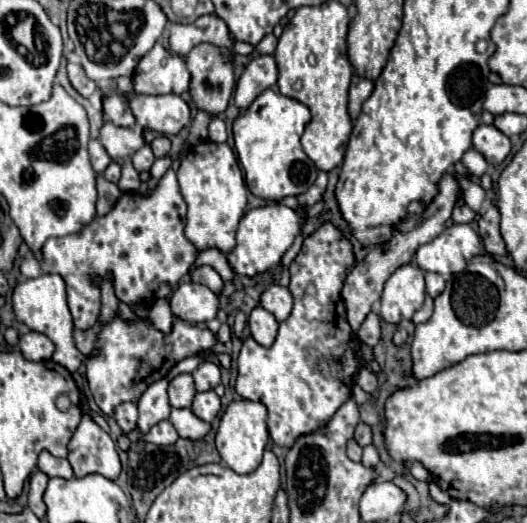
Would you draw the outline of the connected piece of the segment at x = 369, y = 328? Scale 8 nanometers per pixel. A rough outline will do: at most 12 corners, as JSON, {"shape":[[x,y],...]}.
{"shape":[[372,311],[358,329],[366,345],[380,341],[380,321]]}

